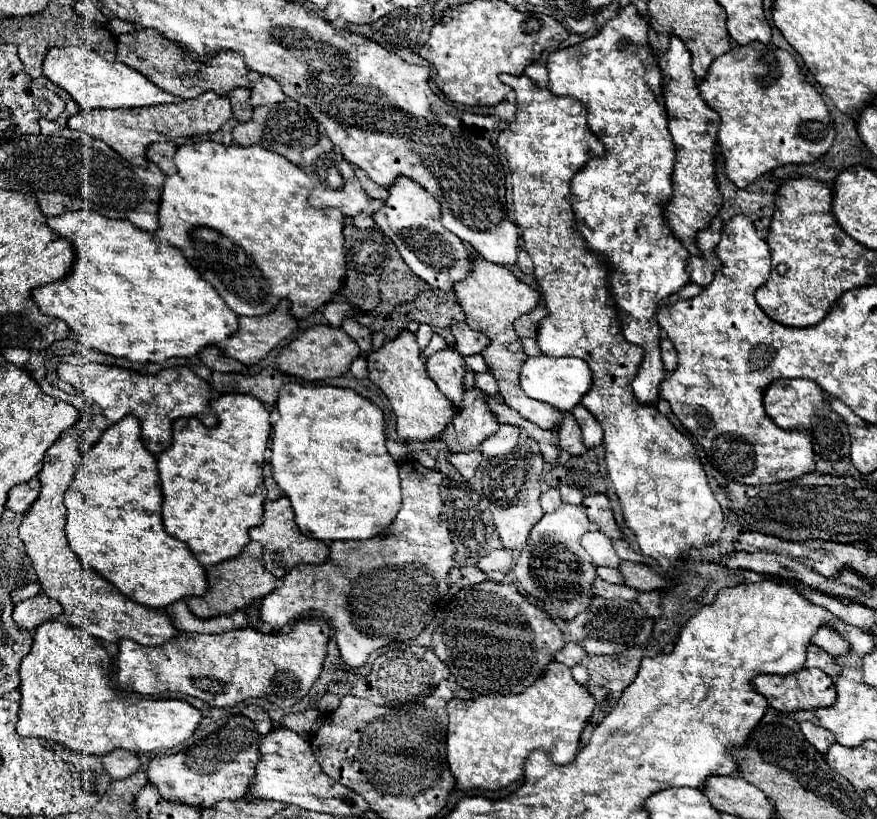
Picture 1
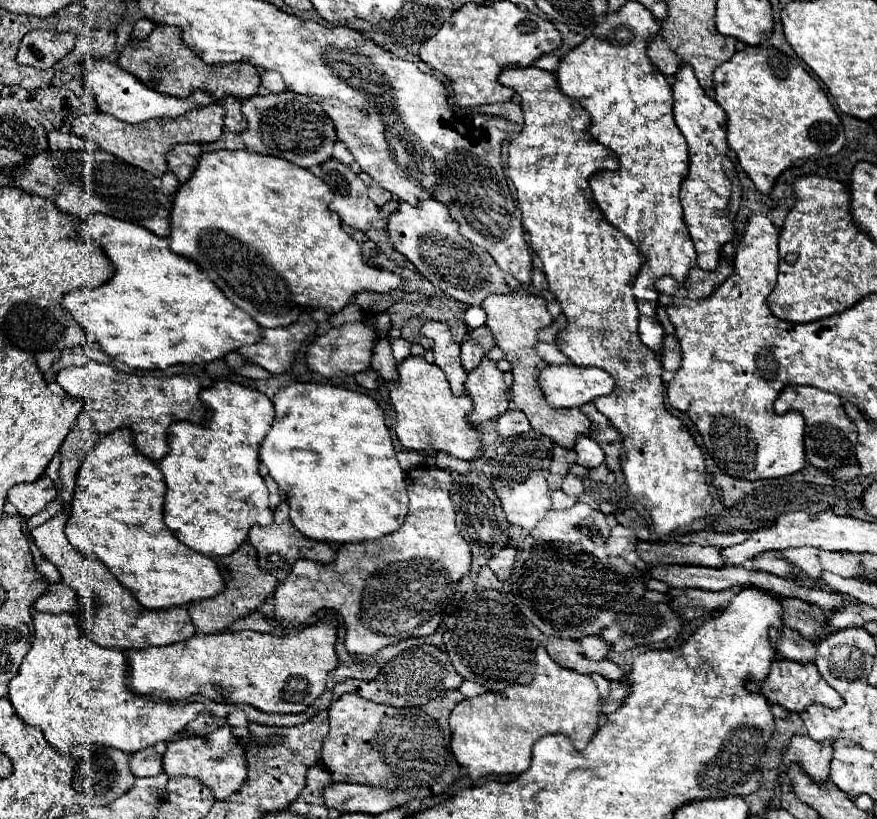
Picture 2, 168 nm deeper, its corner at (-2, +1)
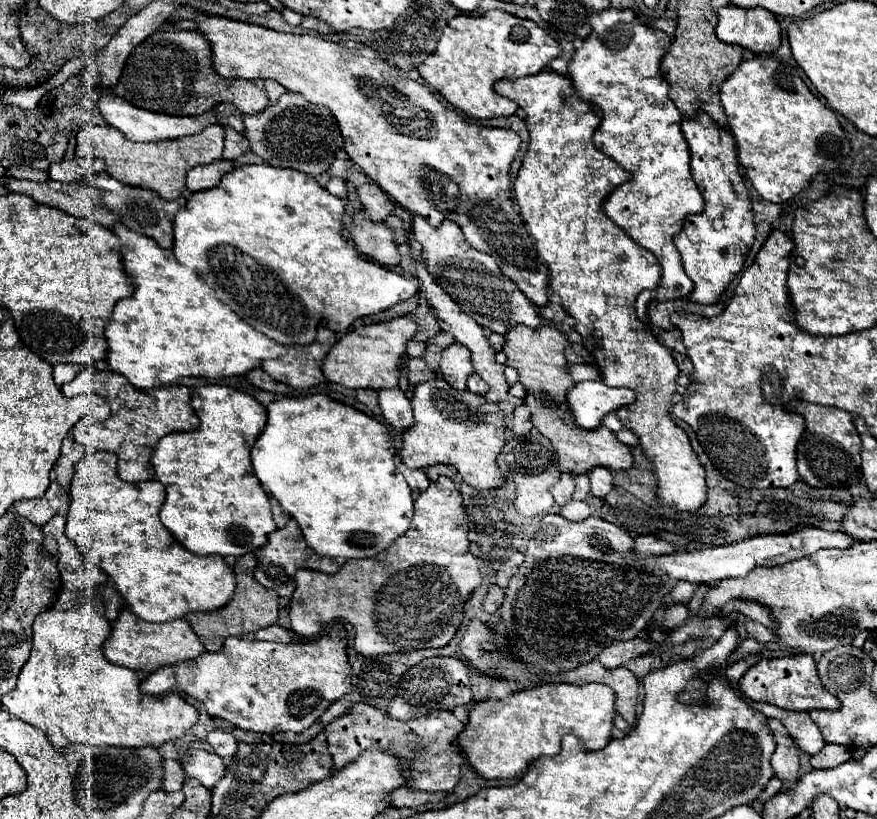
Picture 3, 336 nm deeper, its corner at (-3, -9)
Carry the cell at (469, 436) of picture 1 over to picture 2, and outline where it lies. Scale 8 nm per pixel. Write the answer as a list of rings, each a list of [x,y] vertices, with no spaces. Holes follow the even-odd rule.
[[[484,357],[472,373],[468,373],[466,393],[474,403],[474,409],[468,415],[470,423],[492,421],[508,411],[510,391],[504,383],[504,373],[496,367],[496,361],[488,357]]]

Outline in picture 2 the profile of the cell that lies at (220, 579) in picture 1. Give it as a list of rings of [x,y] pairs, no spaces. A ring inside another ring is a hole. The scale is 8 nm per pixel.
[[[250,543],[240,545],[240,549],[236,549],[232,555],[220,557],[218,567],[220,567],[222,577],[226,579],[226,589],[212,599],[204,599],[200,603],[196,601],[196,603],[188,605],[188,613],[200,633],[218,633],[222,629],[228,629],[234,621],[254,613],[264,603],[264,599],[274,593],[274,589],[278,585],[276,577],[272,577],[270,573],[266,573],[258,567],[256,549]]]

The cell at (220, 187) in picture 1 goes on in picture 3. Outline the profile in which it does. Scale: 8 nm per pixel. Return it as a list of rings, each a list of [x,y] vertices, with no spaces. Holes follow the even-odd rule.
[[[263,163],[261,165],[239,165],[233,171],[225,173],[217,187],[193,193],[189,197],[187,205],[175,215],[173,253],[175,253],[175,257],[177,257],[177,261],[181,265],[197,271],[205,279],[205,283],[215,291],[219,301],[223,301],[227,307],[231,307],[241,319],[245,319],[259,333],[267,335],[269,339],[273,339],[273,341],[277,341],[281,345],[305,345],[305,343],[311,343],[315,339],[315,329],[323,319],[335,319],[335,323],[339,323],[341,329],[345,329],[355,319],[385,311],[385,309],[393,307],[395,303],[405,301],[405,299],[409,299],[409,297],[413,297],[417,293],[417,285],[407,281],[403,275],[399,275],[395,271],[389,271],[389,269],[385,269],[385,267],[381,267],[381,265],[377,265],[373,261],[365,261],[365,259],[361,259],[357,255],[357,251],[351,247],[351,243],[345,241],[343,235],[341,235],[343,215],[345,215],[345,201],[341,197],[331,195],[313,177],[309,177],[309,175],[305,175],[301,171],[271,167],[271,165],[263,165]]]

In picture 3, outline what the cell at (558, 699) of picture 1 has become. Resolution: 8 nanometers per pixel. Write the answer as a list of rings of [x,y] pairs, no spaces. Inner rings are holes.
[[[543,683],[529,691],[517,691],[505,699],[485,699],[471,707],[469,721],[463,733],[457,737],[459,751],[467,757],[471,767],[483,779],[513,779],[523,775],[525,769],[543,755],[557,755],[561,749],[561,737],[567,733],[577,735],[585,749],[597,751],[605,747],[611,739],[615,703],[613,689],[603,683],[585,683],[585,685],[567,685],[567,683]]]

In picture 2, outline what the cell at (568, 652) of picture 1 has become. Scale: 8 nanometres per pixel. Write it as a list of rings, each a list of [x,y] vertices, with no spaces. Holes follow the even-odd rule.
[[[592,635],[592,637],[584,637],[582,643],[582,649],[584,649],[584,655],[592,661],[602,661],[606,659],[606,655],[610,653],[610,645],[600,637],[600,635]]]

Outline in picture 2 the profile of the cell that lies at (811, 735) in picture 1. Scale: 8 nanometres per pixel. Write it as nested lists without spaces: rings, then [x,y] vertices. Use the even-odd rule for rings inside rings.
[[[794,735],[784,753],[784,763],[798,763],[800,769],[818,785],[828,781],[834,739],[814,741],[808,735]]]

